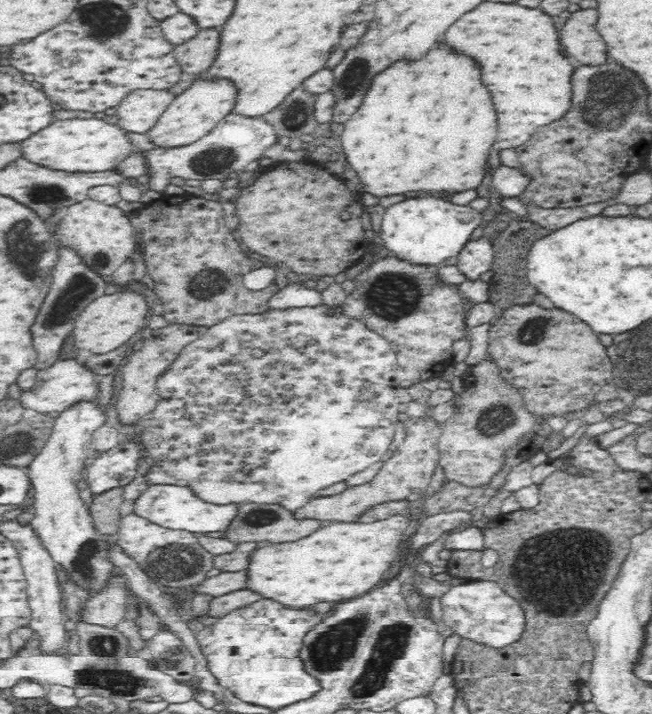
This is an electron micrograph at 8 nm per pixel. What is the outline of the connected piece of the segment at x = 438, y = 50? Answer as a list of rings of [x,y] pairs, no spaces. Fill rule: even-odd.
[[[448,44],[430,48],[420,60],[398,58],[384,72],[372,76],[356,112],[344,123],[339,136],[348,164],[355,170],[362,192],[374,196],[402,192],[433,192],[476,189],[488,170],[488,156],[496,142],[498,114],[488,88],[482,84],[482,66],[474,58],[456,52]]]

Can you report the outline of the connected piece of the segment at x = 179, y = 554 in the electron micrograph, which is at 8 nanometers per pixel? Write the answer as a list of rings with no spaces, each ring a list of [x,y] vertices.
[[[130,509],[119,520],[119,545],[132,556],[155,580],[174,580],[197,574],[206,574],[214,567],[214,557],[199,543],[199,536],[188,530],[166,528],[147,518],[138,516]]]

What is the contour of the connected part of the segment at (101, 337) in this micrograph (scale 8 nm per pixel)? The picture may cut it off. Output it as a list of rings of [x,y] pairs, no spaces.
[[[130,290],[96,298],[82,310],[82,314],[78,314],[78,318],[74,322],[74,326],[76,326],[74,328],[75,348],[88,350],[94,354],[106,354],[114,348],[124,345],[140,328],[145,327],[149,308],[142,294],[130,292]]]

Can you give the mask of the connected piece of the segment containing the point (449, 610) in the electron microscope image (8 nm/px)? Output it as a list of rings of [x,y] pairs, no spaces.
[[[478,580],[451,586],[440,598],[442,616],[440,623],[444,623],[452,632],[459,634],[462,639],[484,645],[495,650],[496,656],[502,654],[500,648],[510,646],[520,640],[526,632],[526,618],[520,604],[506,594],[494,582]]]

